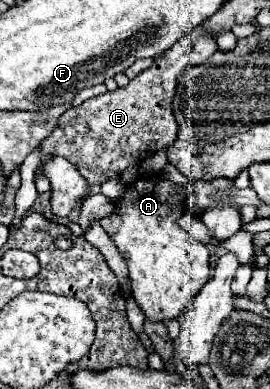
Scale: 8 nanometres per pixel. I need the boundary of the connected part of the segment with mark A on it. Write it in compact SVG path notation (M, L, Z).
M147 175L129 185L117 201L117 209L107 219L101 219L101 227L129 267L131 295L147 321L183 317L187 307L191 307L191 299L195 299L203 283L211 277L207 245L189 237L179 225L185 213L183 203L185 197L175 191L175 183L159 175Z

